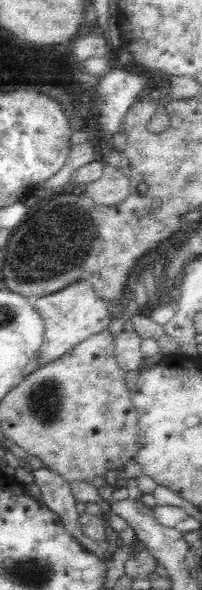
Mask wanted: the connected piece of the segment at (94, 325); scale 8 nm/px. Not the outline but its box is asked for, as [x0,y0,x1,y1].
[32,281,114,368]

